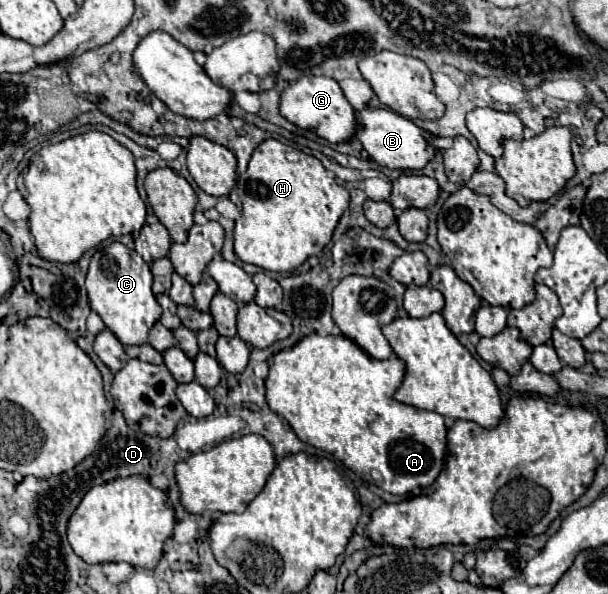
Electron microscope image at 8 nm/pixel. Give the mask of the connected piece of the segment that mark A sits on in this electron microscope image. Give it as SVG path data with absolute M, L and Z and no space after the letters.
M309 334L293 348L279 350L269 358L269 376L265 378L269 408L285 418L301 442L317 450L339 454L339 460L367 482L381 486L391 494L409 494L413 488L425 488L441 472L447 444L445 420L437 412L419 410L393 398L405 376L405 362L397 356L387 360L371 358L353 340L345 336Z

